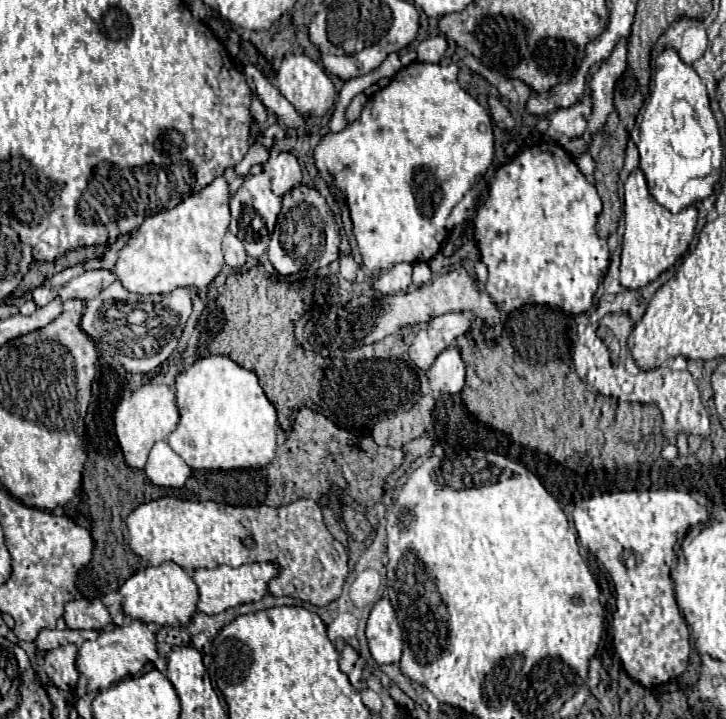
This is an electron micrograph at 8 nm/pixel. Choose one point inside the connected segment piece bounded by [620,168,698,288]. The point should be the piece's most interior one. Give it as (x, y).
(654, 239)

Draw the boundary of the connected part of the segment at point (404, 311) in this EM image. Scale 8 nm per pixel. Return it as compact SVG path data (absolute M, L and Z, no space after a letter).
M456 268L456 270L436 278L432 284L424 284L424 286L416 288L414 292L386 296L384 310L380 312L380 316L376 320L376 330L372 330L372 334L368 334L364 338L364 342L366 344L376 342L376 340L400 330L406 324L426 324L430 318L436 318L446 312L460 312L460 310L472 310L476 314L478 328L486 332L488 342L494 342L500 336L502 320L500 320L500 312L498 312L496 304L492 302L492 298L486 292L480 292L476 288L476 284L474 284L472 276L466 272L466 268Z

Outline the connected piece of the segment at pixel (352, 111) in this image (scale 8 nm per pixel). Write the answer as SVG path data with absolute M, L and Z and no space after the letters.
M358 94L358 96L354 96L354 100L350 102L350 106L348 106L348 110L346 110L346 120L348 120L348 122L354 122L354 120L360 116L360 112L362 112L366 100L368 100L366 94Z

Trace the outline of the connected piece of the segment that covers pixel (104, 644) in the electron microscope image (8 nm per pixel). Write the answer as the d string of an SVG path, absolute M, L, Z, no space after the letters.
M132 620L128 626L114 626L110 630L102 630L96 640L84 642L78 650L78 688L76 694L88 694L92 690L108 688L110 684L122 680L124 676L136 676L144 670L148 662L158 660L158 650L156 650L156 636L146 628L144 622Z

